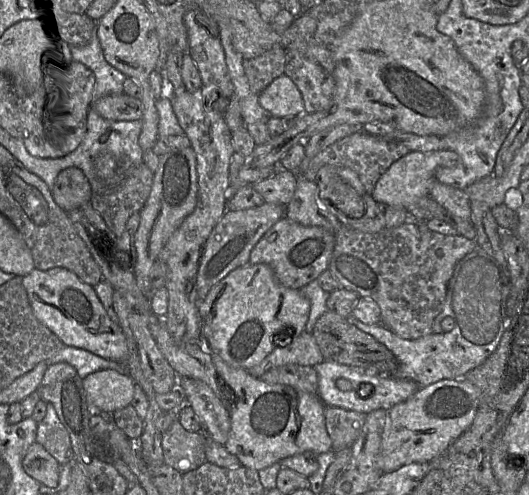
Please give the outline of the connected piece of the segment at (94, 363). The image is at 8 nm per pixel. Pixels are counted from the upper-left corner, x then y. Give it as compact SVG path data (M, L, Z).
M64 345L54 356L45 361L49 366L66 362L73 366L83 379L87 375L104 369L112 369L121 374L129 374L125 362L102 358L87 350Z

